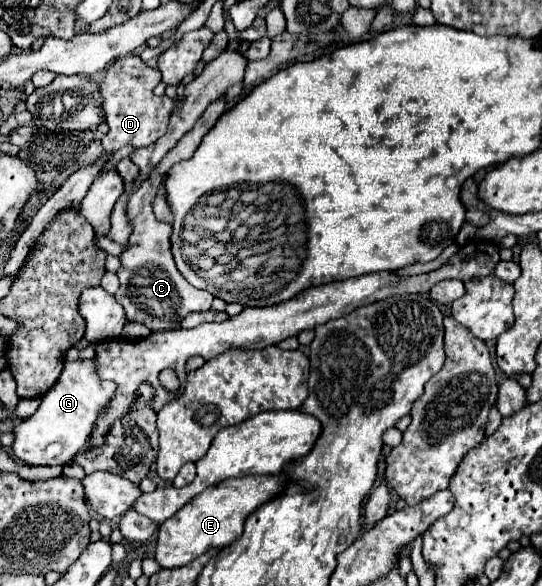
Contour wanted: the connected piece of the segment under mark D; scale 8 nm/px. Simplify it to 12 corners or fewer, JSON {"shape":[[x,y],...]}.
{"shape":[[137,55],[107,67],[99,87],[109,155],[167,131],[173,99]]}

